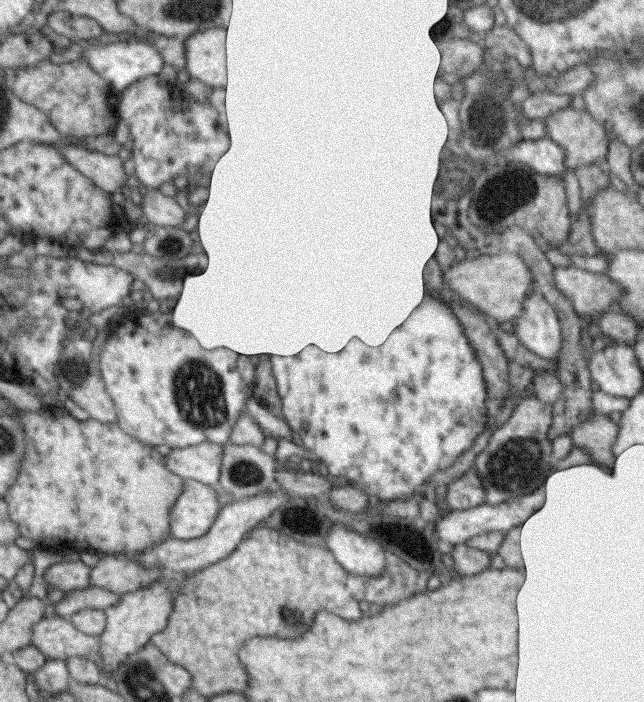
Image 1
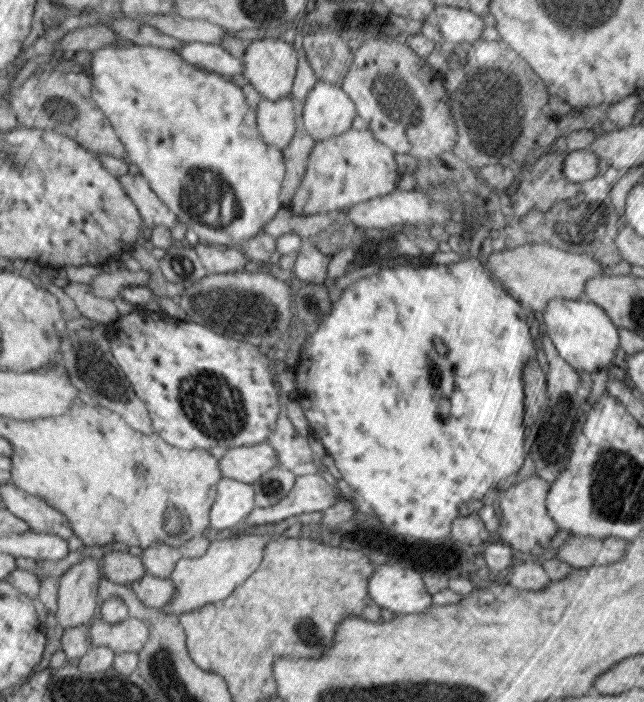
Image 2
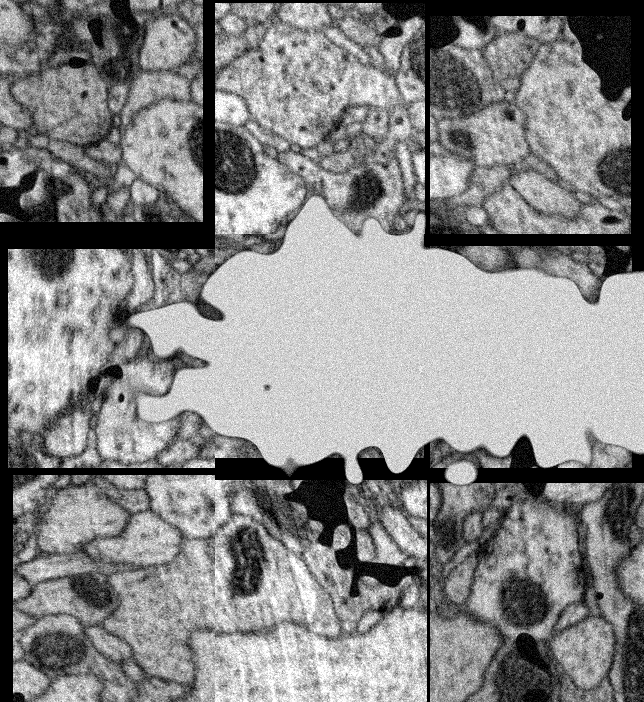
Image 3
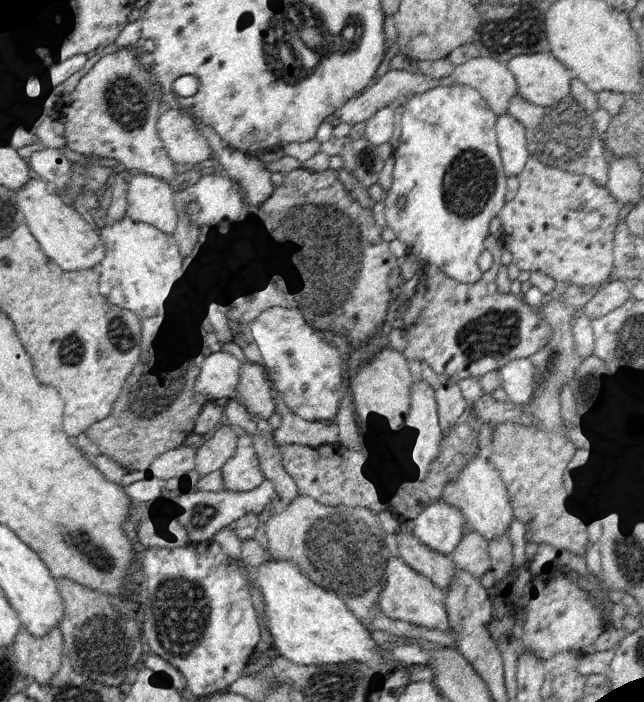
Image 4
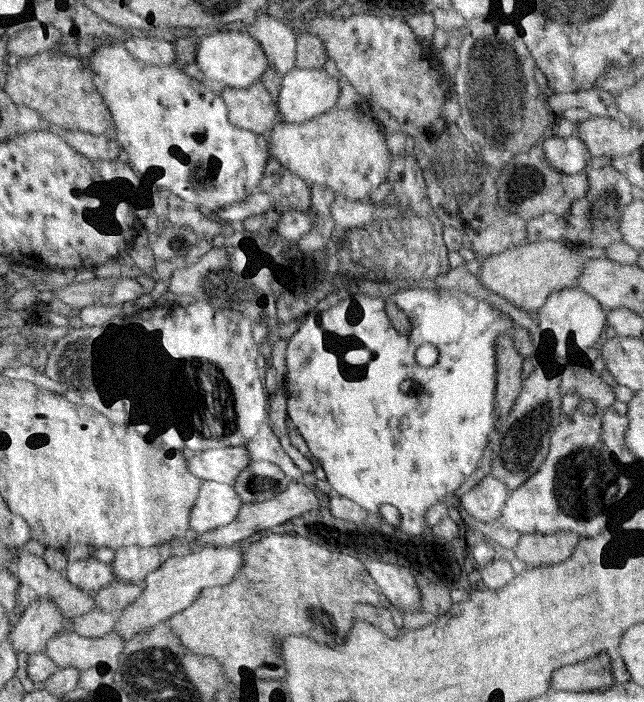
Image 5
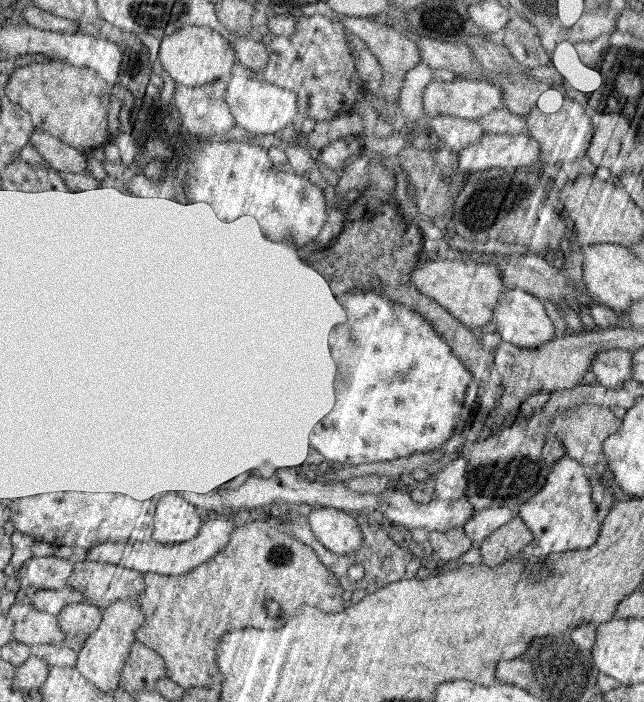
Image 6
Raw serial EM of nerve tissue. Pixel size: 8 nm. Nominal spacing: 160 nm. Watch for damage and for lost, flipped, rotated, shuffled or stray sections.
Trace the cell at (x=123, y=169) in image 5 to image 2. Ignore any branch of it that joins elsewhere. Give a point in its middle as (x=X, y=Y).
(x=154, y=213)

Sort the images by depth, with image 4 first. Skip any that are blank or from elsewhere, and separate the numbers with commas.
4, 3, 6, 1, 5, 2

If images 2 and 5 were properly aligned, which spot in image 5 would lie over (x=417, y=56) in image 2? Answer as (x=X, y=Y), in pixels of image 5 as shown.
(x=427, y=27)

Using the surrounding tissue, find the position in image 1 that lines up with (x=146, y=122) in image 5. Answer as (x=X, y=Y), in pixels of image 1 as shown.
(x=153, y=125)

